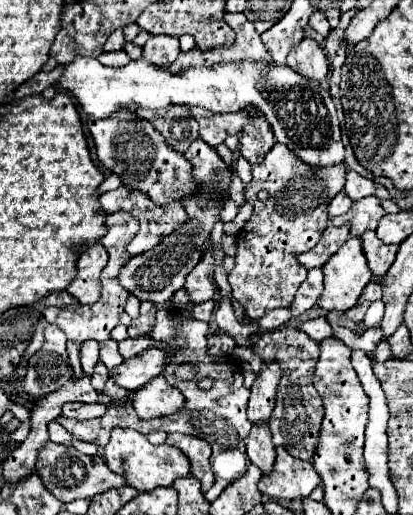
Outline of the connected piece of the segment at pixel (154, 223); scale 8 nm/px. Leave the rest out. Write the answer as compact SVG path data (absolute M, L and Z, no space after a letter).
M125 185L115 189L115 191L107 191L99 197L99 203L103 207L105 213L117 213L117 211L129 211L133 217L137 217L139 221L139 231L137 235L129 241L129 255L139 255L143 251L149 251L153 249L165 235L169 235L171 231L175 231L175 227L183 221L187 221L187 213L183 209L181 203L169 203L165 207L153 203L145 193L139 193L139 191L133 191L133 189L127 189Z

